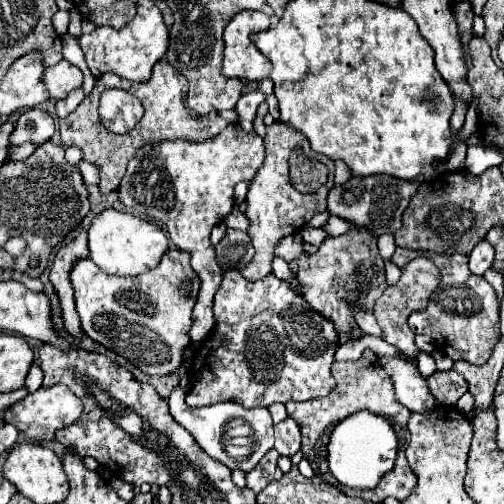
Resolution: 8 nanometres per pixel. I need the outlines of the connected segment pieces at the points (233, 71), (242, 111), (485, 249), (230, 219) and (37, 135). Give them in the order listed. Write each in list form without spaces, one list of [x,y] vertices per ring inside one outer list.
[[[241,11],[225,27],[225,77],[237,77],[243,81],[261,81],[271,73],[271,63],[251,41],[251,33],[269,29],[271,19],[261,11]]]
[[[257,89],[245,93],[245,95],[239,99],[235,111],[239,113],[239,123],[243,125],[245,131],[251,131],[251,129],[253,129],[253,119],[255,119],[257,107],[259,107],[263,101],[265,101],[265,95],[263,95],[261,91],[257,91]]]
[[[487,239],[479,241],[479,243],[475,245],[475,249],[471,251],[471,255],[469,255],[469,269],[471,269],[475,275],[483,275],[483,273],[493,265],[493,255],[495,255],[495,251],[493,251],[493,247],[489,245],[489,241],[487,241]]]
[[[235,209],[235,211],[231,211],[227,217],[225,217],[225,225],[227,227],[235,227],[235,229],[247,229],[247,217],[245,217],[245,213],[241,213],[239,209]]]
[[[29,109],[15,123],[15,131],[11,133],[11,145],[23,145],[27,141],[41,145],[53,137],[53,131],[53,119],[47,111]]]

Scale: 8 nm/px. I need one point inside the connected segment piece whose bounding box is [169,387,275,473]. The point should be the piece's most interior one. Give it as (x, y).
(238, 437)

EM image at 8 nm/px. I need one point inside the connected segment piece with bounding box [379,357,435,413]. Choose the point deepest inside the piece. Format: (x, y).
(411, 389)

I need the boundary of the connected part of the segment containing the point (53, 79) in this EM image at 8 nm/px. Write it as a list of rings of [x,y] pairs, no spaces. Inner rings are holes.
[[[63,59],[57,65],[45,69],[45,77],[41,77],[41,79],[45,81],[45,87],[49,89],[49,99],[59,101],[71,89],[75,89],[83,83],[83,73],[79,67],[75,67]]]

